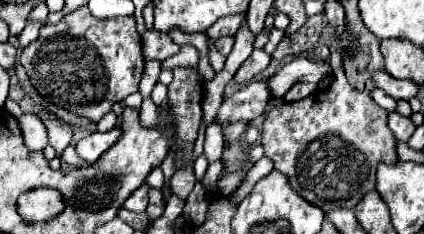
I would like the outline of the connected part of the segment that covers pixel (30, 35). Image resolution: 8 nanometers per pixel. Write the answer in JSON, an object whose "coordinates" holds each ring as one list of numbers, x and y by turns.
{"coordinates":[[30,22,26,28,18,36,20,46,22,48,28,46,30,42,34,42,40,36,40,30,46,26,46,22]]}

